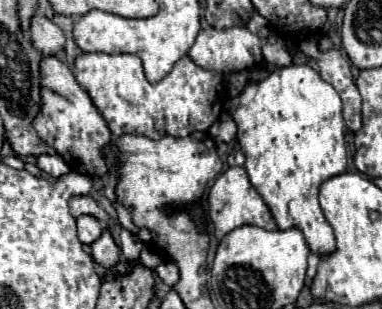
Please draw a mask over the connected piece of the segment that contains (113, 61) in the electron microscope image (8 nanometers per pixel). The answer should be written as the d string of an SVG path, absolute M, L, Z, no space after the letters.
M81 53L75 59L73 73L77 83L91 95L115 137L145 135L149 139L161 139L165 135L187 137L195 131L205 132L219 119L227 101L223 75L195 65L189 57L179 59L171 73L157 83L147 81L141 59L129 53Z

